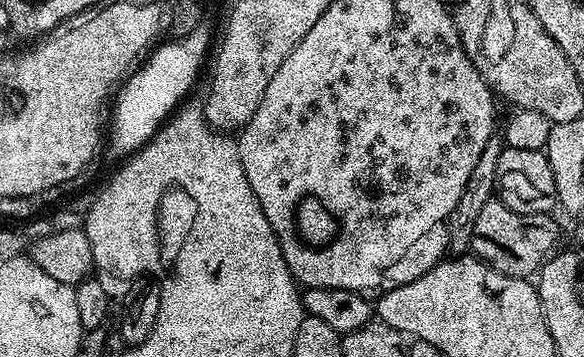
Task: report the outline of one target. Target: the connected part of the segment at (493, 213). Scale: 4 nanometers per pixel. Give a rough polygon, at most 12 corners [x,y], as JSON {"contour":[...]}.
{"contour":[[483,204],[472,253],[532,279],[554,253],[552,213]]}

